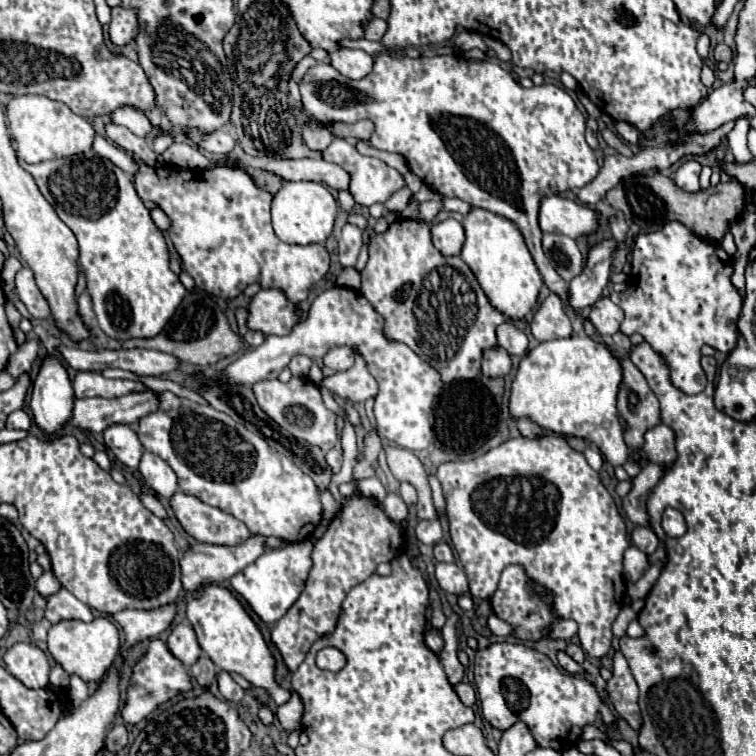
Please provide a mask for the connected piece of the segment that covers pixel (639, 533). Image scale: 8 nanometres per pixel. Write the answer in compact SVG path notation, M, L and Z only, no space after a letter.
M635 526L631 530L631 542L633 542L633 546L637 546L645 554L653 554L659 546L659 538L647 526Z

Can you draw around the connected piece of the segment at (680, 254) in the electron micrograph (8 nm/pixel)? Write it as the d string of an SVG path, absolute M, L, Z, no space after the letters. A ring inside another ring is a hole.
M669 222L657 232L641 234L635 240L631 258L633 270L627 282L627 290L611 292L611 300L625 312L621 332L625 336L639 332L647 340L647 344L667 362L671 384L685 394L699 394L703 388L699 388L697 380L691 380L691 374L697 376L701 346L709 344L719 352L731 352L737 344L737 320L743 300L739 290L731 282L733 258L725 250L721 250L719 244L703 240L679 222Z

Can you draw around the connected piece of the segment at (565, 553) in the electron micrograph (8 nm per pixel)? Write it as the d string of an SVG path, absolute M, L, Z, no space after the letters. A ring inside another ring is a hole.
M541 436L535 440L529 438L513 438L507 440L503 444L499 444L497 448L491 448L489 452L485 452L483 456L477 456L473 460L459 460L459 462L443 462L437 468L437 478L443 486L443 494L447 500L447 518L449 518L449 534L453 540L453 546L459 554L459 560L467 572L469 584L471 584L471 594L475 598L491 598L497 582L499 582L499 574L505 566L509 564L521 564L527 572L527 576L537 582L543 584L549 592L555 594L555 610L561 618L573 618L579 624L579 632L581 632L581 646L583 650L593 656L593 658L603 658L609 650L611 650L611 640L613 640L613 632L611 632L611 624L615 622L621 604L623 604L623 594L625 594L625 582L623 582L623 552L629 548L629 538L627 538L627 528L625 522L621 518L621 514L617 512L617 506L611 498L611 494L607 492L607 488L601 484L599 480L599 472L595 472L585 456L577 450L573 450L565 438L561 436Z

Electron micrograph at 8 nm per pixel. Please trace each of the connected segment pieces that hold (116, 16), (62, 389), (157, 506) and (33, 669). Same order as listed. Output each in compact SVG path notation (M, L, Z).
M117 6L111 10L111 24L109 24L109 38L113 44L125 46L135 40L139 34L139 20L137 10Z
M47 358L33 382L29 408L37 428L45 434L61 432L73 410L73 386L65 366L57 358Z
M139 492L139 498L141 498L141 502L143 502L143 506L147 508L147 510L151 510L155 516L159 516L159 518L165 518L167 514L165 514L165 506L153 496L153 494L145 494L145 492Z
M33 642L11 646L3 660L5 668L27 688L45 688L49 684L49 658Z

